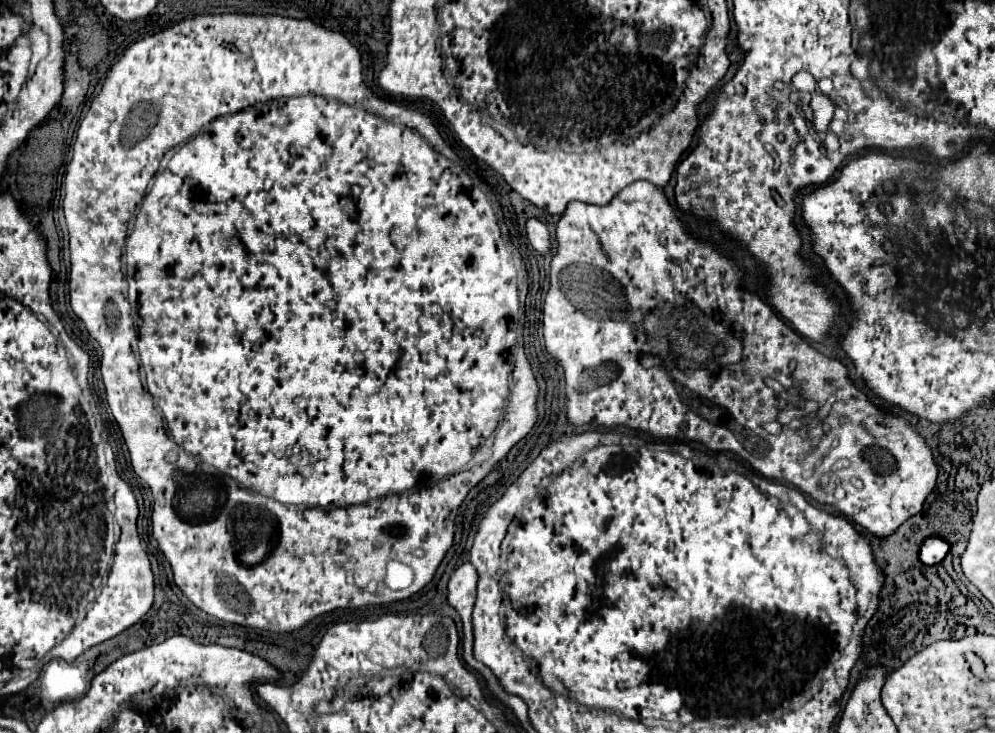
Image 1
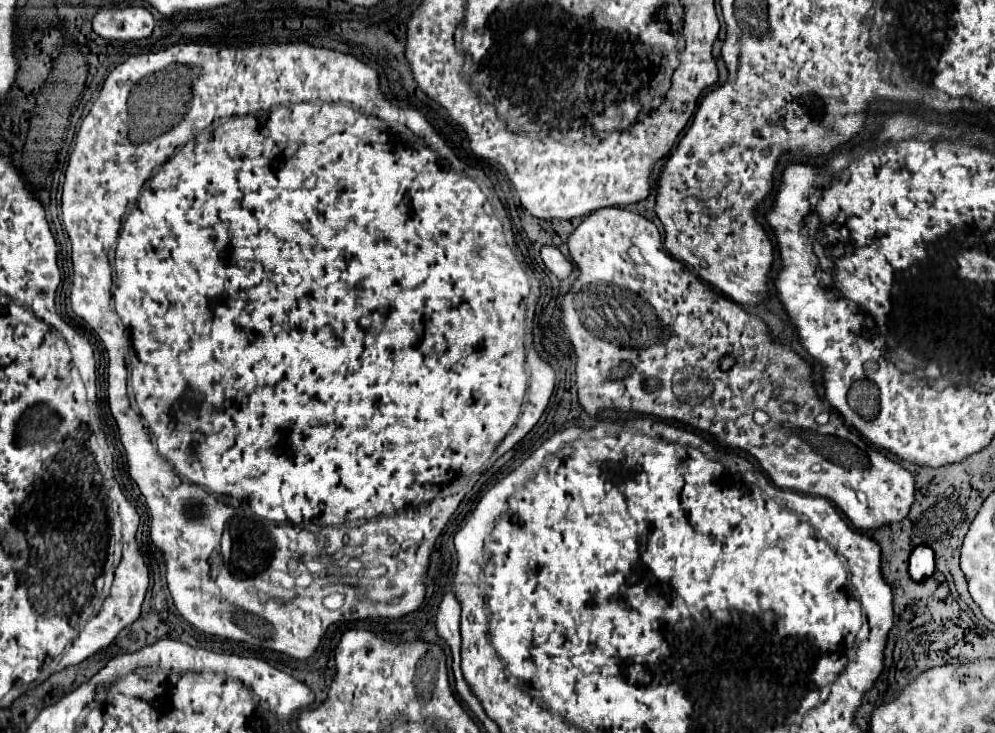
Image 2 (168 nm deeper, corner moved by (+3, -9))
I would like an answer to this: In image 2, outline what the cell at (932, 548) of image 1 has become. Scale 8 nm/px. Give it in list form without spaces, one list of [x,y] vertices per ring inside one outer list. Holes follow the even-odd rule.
[[[918,546],[910,556],[910,578],[922,582],[934,572],[934,552],[928,546]]]

